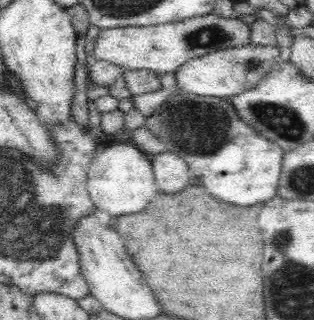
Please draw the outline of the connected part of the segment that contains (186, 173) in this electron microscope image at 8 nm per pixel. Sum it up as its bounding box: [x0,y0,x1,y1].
[150,151,190,194]

